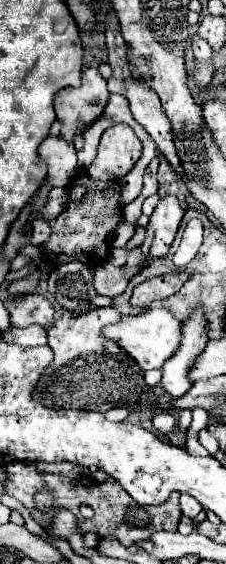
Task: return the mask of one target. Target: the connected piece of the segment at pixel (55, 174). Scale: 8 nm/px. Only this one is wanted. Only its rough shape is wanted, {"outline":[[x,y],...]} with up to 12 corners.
{"outline":[[47,137],[39,157],[47,183],[67,187],[75,177],[75,147]]}

